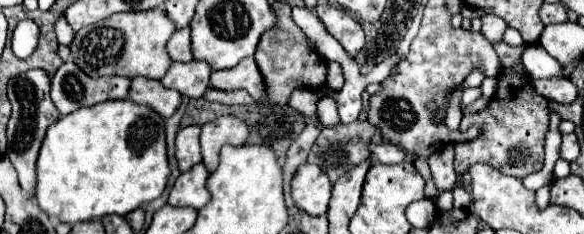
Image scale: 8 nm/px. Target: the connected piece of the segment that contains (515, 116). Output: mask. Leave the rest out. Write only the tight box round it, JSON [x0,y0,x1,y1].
[454,40,548,178]

